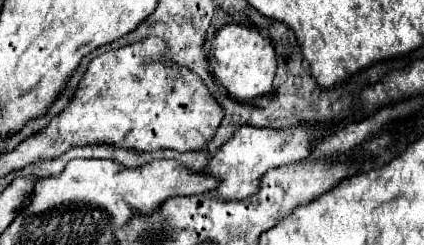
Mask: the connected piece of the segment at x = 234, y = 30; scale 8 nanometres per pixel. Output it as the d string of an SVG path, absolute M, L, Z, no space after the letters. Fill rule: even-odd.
M229 23L217 31L211 41L209 65L213 77L225 87L225 91L237 101L253 101L273 91L273 77L277 71L277 51L269 37L255 27Z

